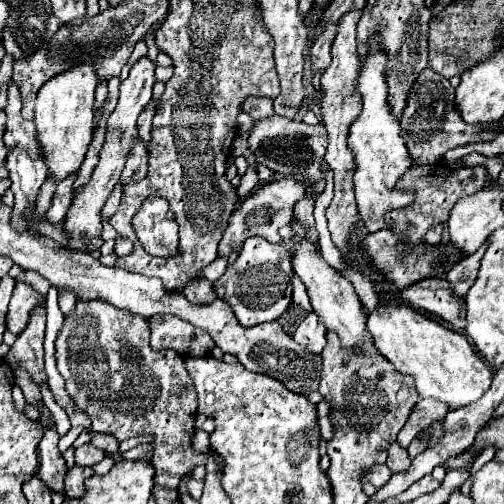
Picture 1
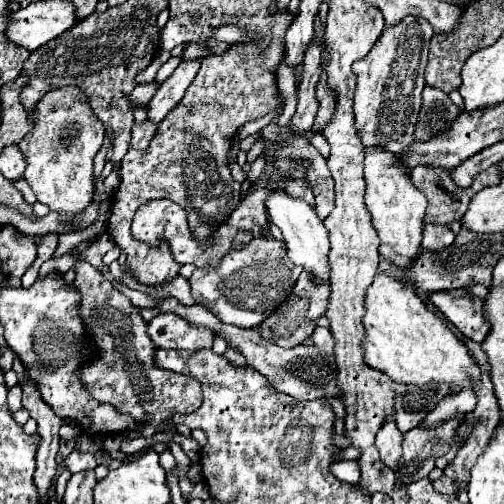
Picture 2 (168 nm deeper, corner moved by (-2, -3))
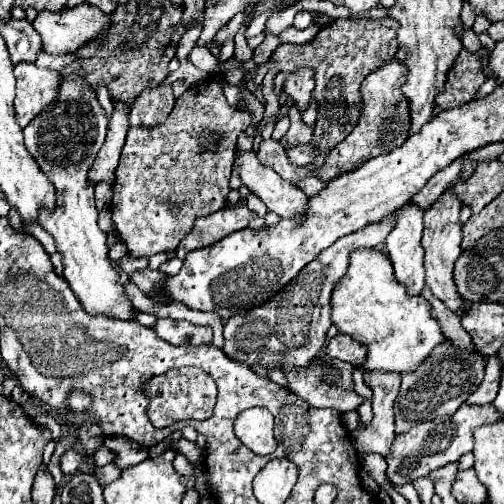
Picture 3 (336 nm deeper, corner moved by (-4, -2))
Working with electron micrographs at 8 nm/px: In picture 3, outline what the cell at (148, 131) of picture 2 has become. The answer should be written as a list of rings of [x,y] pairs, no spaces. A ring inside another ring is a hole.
[[[160,85],[148,91],[142,91],[142,95],[134,101],[128,121],[130,127],[156,127],[166,121],[170,111],[174,109],[174,95],[170,85]]]

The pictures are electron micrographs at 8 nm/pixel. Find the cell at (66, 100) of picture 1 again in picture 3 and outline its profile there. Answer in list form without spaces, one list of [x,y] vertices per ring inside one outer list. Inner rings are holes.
[[[72,73],[67,75],[62,85],[56,101],[52,102],[38,115],[34,117],[28,127],[24,127],[24,141],[26,149],[32,153],[44,175],[50,179],[50,183],[56,189],[56,207],[52,211],[40,211],[38,223],[56,239],[56,249],[64,255],[64,279],[76,293],[76,297],[82,301],[84,309],[88,313],[104,313],[116,319],[130,319],[132,303],[124,293],[124,287],[118,285],[118,273],[112,269],[108,261],[108,251],[106,251],[106,233],[98,227],[98,211],[94,205],[94,185],[88,179],[88,171],[92,169],[92,163],[96,161],[96,155],[104,143],[106,137],[106,115],[104,109],[100,107],[96,93],[84,81],[84,73]]]

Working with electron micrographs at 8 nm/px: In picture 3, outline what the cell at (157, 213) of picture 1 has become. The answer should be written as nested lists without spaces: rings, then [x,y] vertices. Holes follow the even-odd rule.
[[[238,203],[234,207],[224,207],[208,217],[196,219],[192,231],[180,241],[178,247],[178,259],[186,259],[186,255],[194,249],[210,247],[224,239],[230,233],[236,233],[244,227],[248,227],[250,219],[254,219],[256,213],[246,207],[246,203]]]

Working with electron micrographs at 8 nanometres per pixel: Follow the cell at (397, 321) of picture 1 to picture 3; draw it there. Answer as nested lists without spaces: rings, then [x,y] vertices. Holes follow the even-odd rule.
[[[380,249],[354,251],[350,255],[350,267],[346,275],[340,279],[340,283],[332,293],[332,323],[338,327],[340,333],[350,335],[352,339],[356,339],[360,345],[368,349],[364,367],[368,367],[370,371],[388,371],[398,375],[412,373],[416,371],[416,367],[420,367],[420,363],[424,363],[424,359],[432,353],[434,347],[446,341],[444,333],[440,331],[440,323],[432,317],[430,309],[432,307],[424,297],[420,295],[410,297],[406,293],[406,287],[394,277],[390,259]]]

